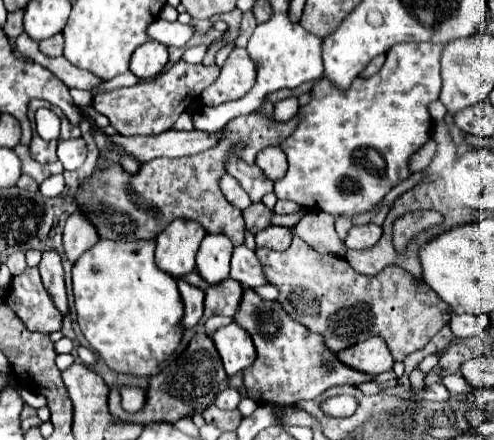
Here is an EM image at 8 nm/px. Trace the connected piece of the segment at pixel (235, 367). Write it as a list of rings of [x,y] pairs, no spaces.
[[[234,321],[226,327],[216,329],[210,335],[210,339],[214,341],[214,345],[220,353],[220,359],[224,363],[228,377],[236,375],[238,371],[244,371],[256,359],[256,349],[252,345],[250,335]]]

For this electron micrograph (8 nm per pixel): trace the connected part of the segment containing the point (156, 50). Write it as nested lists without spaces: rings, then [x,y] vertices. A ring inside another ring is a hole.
[[[146,41],[144,45],[140,45],[134,51],[134,55],[130,59],[130,71],[138,79],[152,79],[158,73],[162,73],[166,63],[168,63],[166,47],[156,41]]]

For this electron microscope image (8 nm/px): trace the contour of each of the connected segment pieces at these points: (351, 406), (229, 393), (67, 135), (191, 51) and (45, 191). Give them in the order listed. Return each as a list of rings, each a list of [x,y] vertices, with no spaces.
[[[336,395],[322,402],[321,409],[327,415],[336,418],[345,418],[356,411],[356,401],[350,395]]]
[[[226,387],[220,391],[220,395],[216,397],[216,405],[220,409],[236,409],[240,403],[240,391],[234,387]]]
[[[50,107],[50,109],[54,109],[60,115],[60,119],[62,119],[62,133],[60,133],[62,139],[76,139],[76,137],[80,137],[80,129],[72,127],[70,123],[66,123],[66,119],[64,119],[64,115],[62,115],[62,111],[58,107]]]
[[[203,44],[190,47],[184,52],[182,59],[192,64],[201,63],[208,48],[209,46]]]
[[[52,175],[40,185],[40,191],[44,197],[56,197],[62,193],[62,189],[64,189],[64,177],[62,175]]]

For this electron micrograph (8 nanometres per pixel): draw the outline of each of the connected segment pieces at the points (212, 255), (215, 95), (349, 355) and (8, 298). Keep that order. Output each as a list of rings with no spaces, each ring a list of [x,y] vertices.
[[[206,235],[198,255],[196,255],[196,271],[208,285],[216,285],[230,275],[230,257],[234,245],[226,235]]]
[[[236,47],[228,55],[220,71],[220,77],[214,81],[214,85],[204,89],[200,101],[202,105],[210,105],[210,107],[226,101],[236,101],[242,99],[254,87],[254,83],[256,83],[254,61],[250,59],[246,49]]]
[[[374,337],[370,341],[364,341],[362,345],[354,345],[350,349],[344,349],[336,355],[344,365],[362,371],[366,375],[380,375],[388,369],[392,369],[394,359],[390,357],[390,351],[386,349],[386,343],[380,337]]]
[[[26,267],[24,273],[16,275],[12,279],[12,283],[6,287],[4,293],[4,303],[20,317],[20,321],[26,325],[26,329],[30,331],[40,331],[40,333],[54,333],[62,329],[62,313],[58,311],[58,307],[54,305],[50,293],[44,289],[38,267]]]

